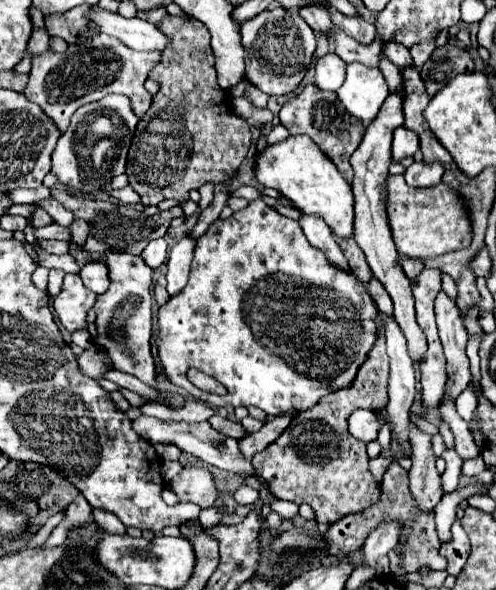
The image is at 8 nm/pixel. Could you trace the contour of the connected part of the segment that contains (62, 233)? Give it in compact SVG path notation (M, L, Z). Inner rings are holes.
M55 222L48 226L36 228L34 236L38 240L57 239L57 240L70 241L71 239L69 228L63 227Z

